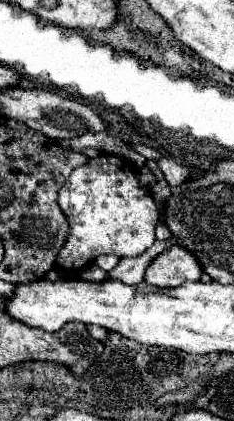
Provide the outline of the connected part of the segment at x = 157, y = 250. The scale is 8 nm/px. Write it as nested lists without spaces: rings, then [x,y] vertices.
[[[170,239],[168,243],[160,243],[160,241],[156,241],[156,243],[154,243],[146,253],[142,253],[140,257],[122,257],[120,263],[108,273],[106,279],[110,279],[110,281],[130,283],[130,285],[140,283],[140,281],[144,279],[144,271],[146,271],[146,267],[150,265],[150,261],[152,261],[156,255],[160,255],[164,249],[172,247],[174,243],[176,243],[174,239]]]

